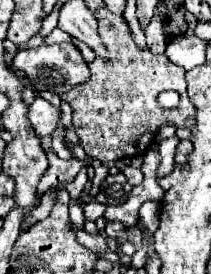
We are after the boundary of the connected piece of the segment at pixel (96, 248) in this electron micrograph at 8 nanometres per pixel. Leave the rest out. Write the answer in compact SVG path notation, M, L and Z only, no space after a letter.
M75 230L75 234L77 234L77 240L85 246L85 248L89 248L91 252L103 252L103 250L109 250L109 246L107 246L107 240L103 238L103 236L91 236L91 234L87 234L85 230L83 232L77 232Z

